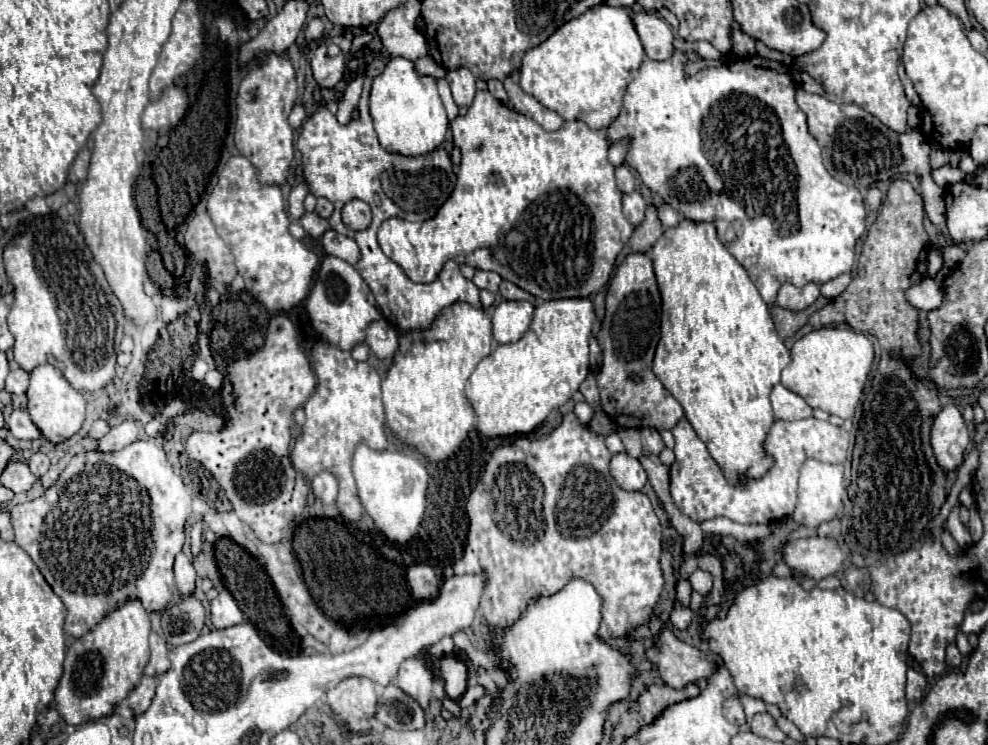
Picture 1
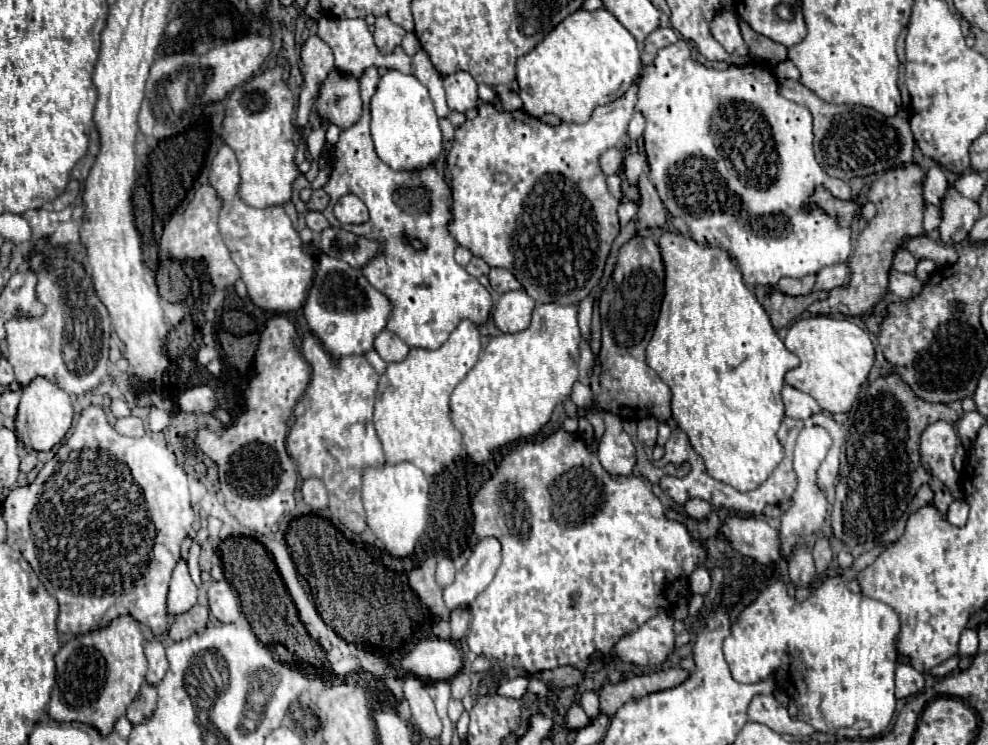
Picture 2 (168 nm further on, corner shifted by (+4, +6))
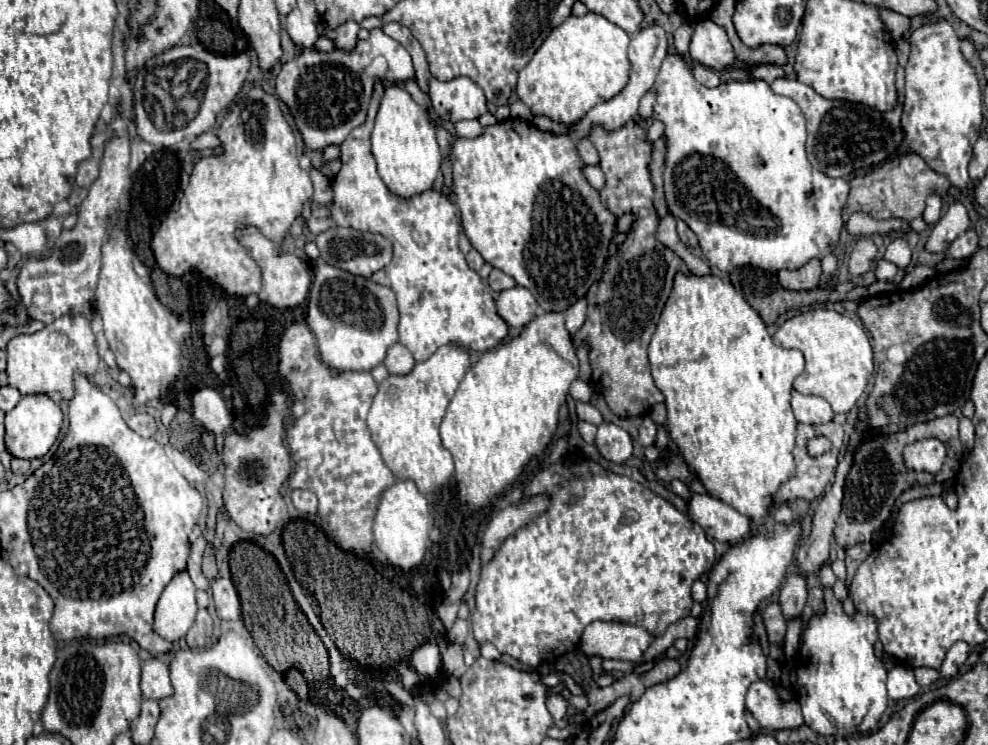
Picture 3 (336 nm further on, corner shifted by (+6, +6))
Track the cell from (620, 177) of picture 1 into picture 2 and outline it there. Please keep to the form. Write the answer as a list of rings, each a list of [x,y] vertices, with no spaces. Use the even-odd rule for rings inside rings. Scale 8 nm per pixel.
[[[610,148],[600,156],[600,166],[604,170],[604,174],[612,176],[612,174],[620,174],[624,162],[624,152],[620,148]]]

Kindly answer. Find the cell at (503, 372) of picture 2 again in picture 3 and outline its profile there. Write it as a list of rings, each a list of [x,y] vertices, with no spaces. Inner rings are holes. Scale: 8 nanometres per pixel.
[[[560,312],[536,316],[518,336],[484,352],[479,359],[466,370],[440,426],[442,446],[452,454],[456,466],[458,500],[466,516],[488,508],[502,492],[510,490],[524,468],[546,450],[558,428],[558,408],[564,404],[570,384],[578,378],[578,358]]]

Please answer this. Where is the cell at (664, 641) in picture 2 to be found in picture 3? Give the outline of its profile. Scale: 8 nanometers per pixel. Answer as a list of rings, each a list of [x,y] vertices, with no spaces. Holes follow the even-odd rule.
[[[592,622],[580,636],[580,650],[586,656],[638,662],[652,642],[648,630],[618,622]]]

